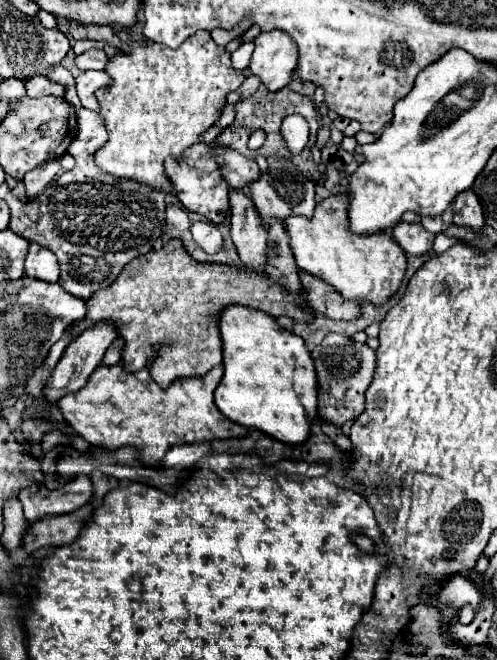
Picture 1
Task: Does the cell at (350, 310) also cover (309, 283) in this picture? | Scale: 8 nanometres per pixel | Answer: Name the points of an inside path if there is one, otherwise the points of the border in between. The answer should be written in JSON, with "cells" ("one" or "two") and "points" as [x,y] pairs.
{"cells":"one","points":[[344,310]]}

